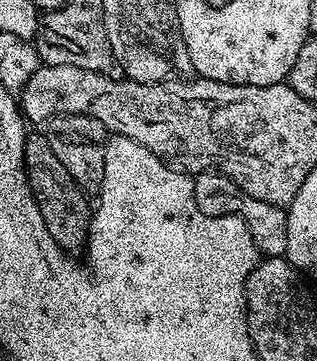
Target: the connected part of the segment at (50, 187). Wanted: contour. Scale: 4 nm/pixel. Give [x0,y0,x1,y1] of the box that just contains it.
[24,132,92,250]

